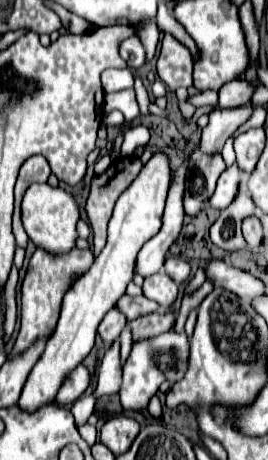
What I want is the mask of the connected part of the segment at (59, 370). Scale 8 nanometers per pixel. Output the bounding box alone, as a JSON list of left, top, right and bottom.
[19,154,171,412]

